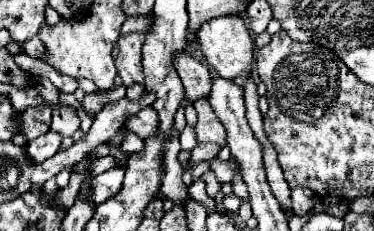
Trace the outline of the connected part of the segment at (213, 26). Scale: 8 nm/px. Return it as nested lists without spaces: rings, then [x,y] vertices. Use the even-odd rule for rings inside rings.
[[[220,16],[204,22],[198,28],[198,42],[200,50],[206,58],[206,62],[218,72],[222,78],[236,78],[244,76],[252,70],[252,58],[254,58],[254,40],[246,26],[246,22],[240,16]]]

